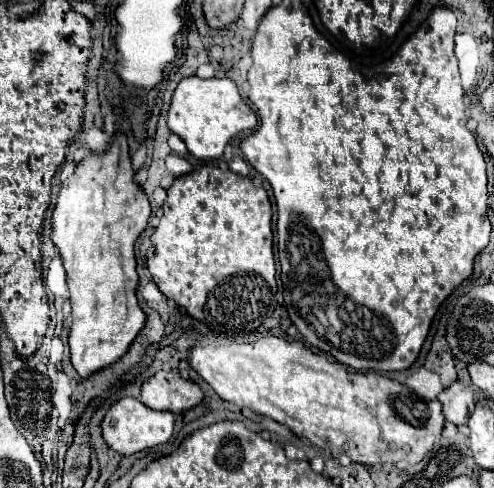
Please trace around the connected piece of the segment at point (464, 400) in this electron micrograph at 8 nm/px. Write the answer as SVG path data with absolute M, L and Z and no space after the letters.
M461 382L451 384L449 388L445 388L437 400L443 404L443 414L449 422L453 422L455 426L463 426L467 424L469 416L475 410L475 400L473 400L473 388L465 386Z

